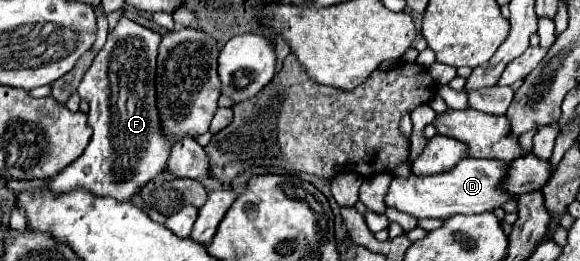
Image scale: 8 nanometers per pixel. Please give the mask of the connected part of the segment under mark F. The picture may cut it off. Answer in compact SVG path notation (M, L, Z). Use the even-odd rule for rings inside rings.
M121 18L115 30L109 32L105 46L95 56L77 90L91 106L91 142L75 162L47 182L47 190L51 194L61 196L73 190L87 190L93 196L109 196L117 202L131 202L141 186L165 168L173 140L165 136L157 110L155 58L159 42L159 32L129 18Z

